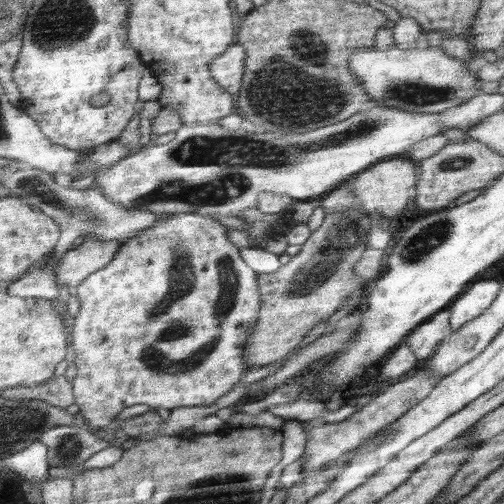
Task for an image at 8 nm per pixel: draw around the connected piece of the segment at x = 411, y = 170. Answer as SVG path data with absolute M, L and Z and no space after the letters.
M402 154L372 165L366 169L366 172L358 174L358 179L354 179L355 206L369 215L377 212L386 220L400 214L404 204L408 202L408 190L417 184L418 168L420 168L420 161L408 160L402 157Z

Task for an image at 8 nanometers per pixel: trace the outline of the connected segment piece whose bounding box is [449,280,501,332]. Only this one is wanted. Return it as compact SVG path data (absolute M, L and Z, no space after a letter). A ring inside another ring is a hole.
M480 280L468 290L452 306L450 306L449 323L453 332L462 329L470 321L480 317L493 305L494 298L501 292L500 280Z

